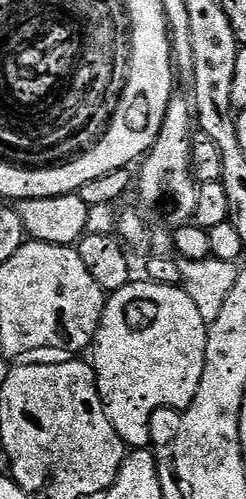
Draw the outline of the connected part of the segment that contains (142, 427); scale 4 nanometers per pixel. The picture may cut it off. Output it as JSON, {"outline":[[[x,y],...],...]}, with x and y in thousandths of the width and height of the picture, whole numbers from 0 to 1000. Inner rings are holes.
{"outline":[[[569,557],[561,561],[553,559],[545,565],[508,571],[492,581],[447,587],[431,595],[419,611],[419,635],[411,637],[402,659],[378,683],[386,764],[419,800],[427,830],[443,838],[443,846],[459,846],[459,862],[476,862],[484,876],[492,876],[520,900],[533,902],[581,902],[610,892],[598,888],[614,882],[614,832],[642,818],[728,818],[724,822],[752,822],[785,806],[785,798],[801,790],[801,774],[817,766],[825,735],[833,733],[833,693],[841,691],[841,661],[850,655],[817,637],[817,627],[801,623],[801,613],[785,605],[785,597],[768,597],[768,589],[748,585],[740,575],[707,569],[618,569],[593,557]]]}

